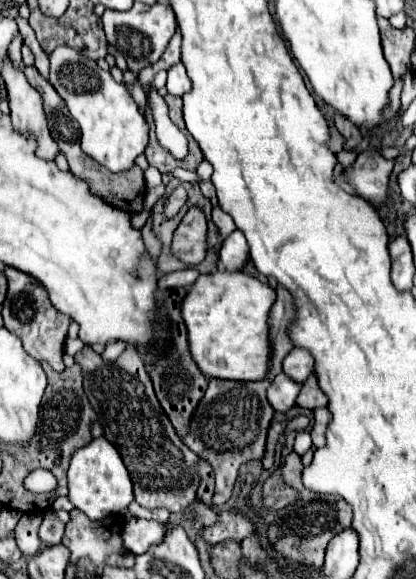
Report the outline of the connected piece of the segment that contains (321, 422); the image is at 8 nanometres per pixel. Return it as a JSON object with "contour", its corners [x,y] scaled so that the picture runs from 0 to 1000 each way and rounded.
{"contour":[[[774,701],[774,705],[760,705],[760,708],[755,708],[755,739],[750,739],[750,763],[755,763],[760,774],[774,770],[774,767],[784,767],[779,750],[784,750],[788,729],[793,729],[793,712],[788,712],[788,705],[779,705],[779,701]]]}

